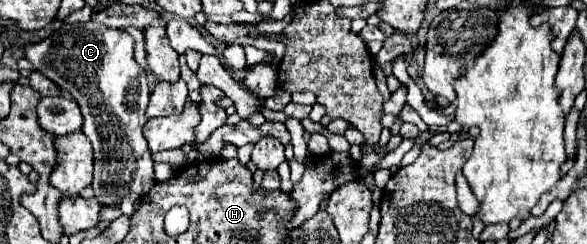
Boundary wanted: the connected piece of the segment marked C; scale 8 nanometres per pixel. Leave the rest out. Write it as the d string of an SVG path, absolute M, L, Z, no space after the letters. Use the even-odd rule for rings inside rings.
M87 22L81 26L65 24L49 38L37 44L23 46L23 54L35 66L35 70L45 74L55 84L59 84L59 88L71 92L71 96L79 104L85 118L81 130L91 140L95 150L95 172L91 186L95 190L95 198L99 200L99 204L115 206L131 192L147 194L155 186L153 158L147 140L143 136L143 124L147 122L145 108L149 102L149 88L147 88L147 76L133 56L133 38L125 30L113 30L95 22Z

